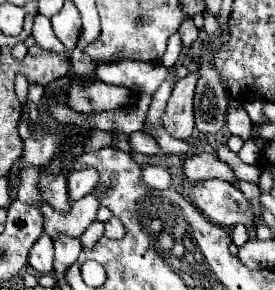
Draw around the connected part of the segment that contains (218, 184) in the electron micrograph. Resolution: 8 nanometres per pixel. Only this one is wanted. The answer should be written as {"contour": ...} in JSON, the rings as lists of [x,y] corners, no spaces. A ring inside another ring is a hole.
{"contour":[[[205,180],[195,182],[191,188],[193,204],[215,224],[219,226],[237,226],[257,228],[257,216],[243,196],[243,192],[225,180]]]}

